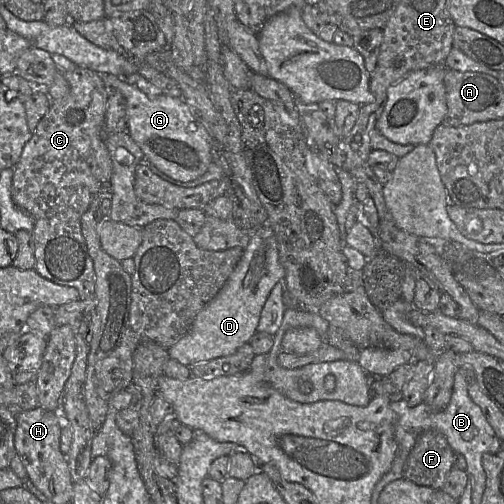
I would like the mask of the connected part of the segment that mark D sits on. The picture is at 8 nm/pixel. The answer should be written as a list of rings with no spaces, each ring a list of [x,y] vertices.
[[[265,225],[250,236],[241,259],[217,295],[197,314],[189,331],[168,348],[170,358],[191,367],[196,363],[233,354],[256,333],[263,306],[275,285],[284,281],[278,242]]]

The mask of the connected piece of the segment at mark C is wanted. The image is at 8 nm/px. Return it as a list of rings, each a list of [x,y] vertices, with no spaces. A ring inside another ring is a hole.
[[[76,67],[73,71],[66,71],[65,77],[70,85],[69,92],[60,99],[52,100],[51,106],[48,112],[38,123],[35,131],[32,133],[32,137],[25,144],[23,151],[21,153],[20,159],[13,168],[13,178],[12,178],[12,199],[14,204],[29,214],[34,219],[34,228],[32,231],[34,244],[35,244],[35,270],[44,278],[64,286],[69,286],[76,288],[79,292],[79,300],[85,300],[87,298],[93,298],[95,293],[95,272],[93,261],[88,253],[87,246],[85,243],[84,236],[81,230],[81,217],[89,209],[92,201],[96,197],[102,197],[103,184],[93,175],[90,169],[90,148],[91,139],[93,137],[100,137],[104,135],[105,132],[105,115],[106,106],[109,96],[109,91],[106,88],[101,75],[89,68]]]

